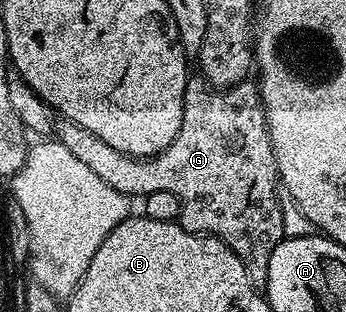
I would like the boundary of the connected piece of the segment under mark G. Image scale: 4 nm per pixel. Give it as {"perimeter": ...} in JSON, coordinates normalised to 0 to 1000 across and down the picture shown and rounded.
{"perimeter":[[[584,250],[540,260],[512,442],[448,500],[384,506],[327,481],[269,417],[208,385],[162,381],[156,433],[280,571],[324,583],[321,526],[367,526],[367,564],[390,590],[483,603],[517,638],[512,715],[566,750],[624,756],[697,827],[731,917],[772,920],[777,827],[818,766],[812,660],[801,625],[806,548],[772,426],[772,365],[737,263],[624,288]]]}

